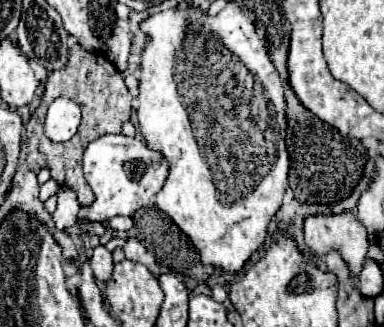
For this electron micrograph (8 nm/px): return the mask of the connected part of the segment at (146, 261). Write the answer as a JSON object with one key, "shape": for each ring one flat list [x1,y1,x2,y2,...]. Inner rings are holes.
{"shape":[[127,239,127,245,125,245,125,257,129,261,137,261,137,263,143,263,155,277,159,277,159,265,155,261,155,257,143,247,143,243,139,243,137,239]]}

